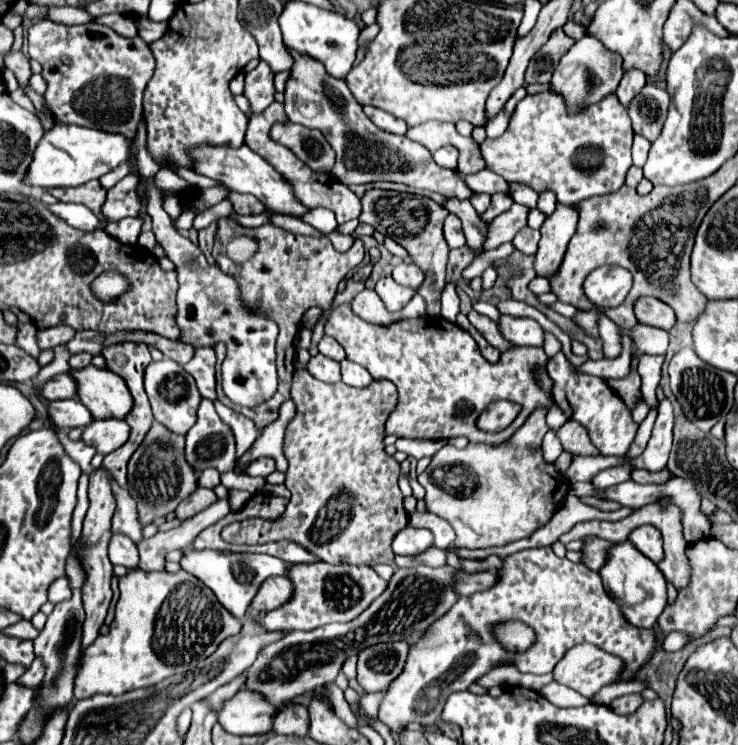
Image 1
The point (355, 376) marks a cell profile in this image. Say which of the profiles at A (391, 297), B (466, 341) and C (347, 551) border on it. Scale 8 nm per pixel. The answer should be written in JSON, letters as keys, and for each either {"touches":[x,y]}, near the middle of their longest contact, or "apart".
{"A":"apart","B":{"touches":[360,365]},"C":{"touches":[355,387]}}

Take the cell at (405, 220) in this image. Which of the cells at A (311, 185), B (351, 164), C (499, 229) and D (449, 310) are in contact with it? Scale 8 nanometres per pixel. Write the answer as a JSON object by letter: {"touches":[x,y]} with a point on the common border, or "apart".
{"A":{"touches":[360,207]},"B":{"touches":[420,194]},"C":"apart","D":{"touches":[440,300]}}

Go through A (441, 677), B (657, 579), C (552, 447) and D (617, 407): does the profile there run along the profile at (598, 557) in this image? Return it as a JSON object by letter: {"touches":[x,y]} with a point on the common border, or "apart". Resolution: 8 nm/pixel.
{"A":{"touches":[589,567]},"B":{"touches":[606,556]},"C":"apart","D":"apart"}

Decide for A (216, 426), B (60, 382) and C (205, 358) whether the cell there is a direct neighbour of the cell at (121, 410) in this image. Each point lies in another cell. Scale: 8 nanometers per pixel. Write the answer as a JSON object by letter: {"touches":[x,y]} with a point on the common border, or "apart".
{"A":"apart","B":{"touches":[75,381]},"C":"apart"}

